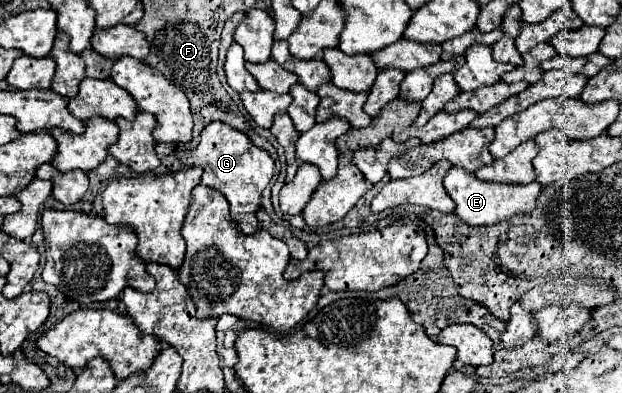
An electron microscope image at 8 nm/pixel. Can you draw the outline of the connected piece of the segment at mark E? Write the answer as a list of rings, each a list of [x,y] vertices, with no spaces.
[[[452,168],[444,178],[444,188],[448,196],[456,202],[456,216],[466,222],[468,226],[488,226],[498,224],[502,220],[508,220],[516,214],[526,214],[534,210],[534,204],[540,196],[542,186],[538,182],[530,182],[526,186],[518,184],[492,184],[482,182],[474,174],[464,172],[462,168]]]

